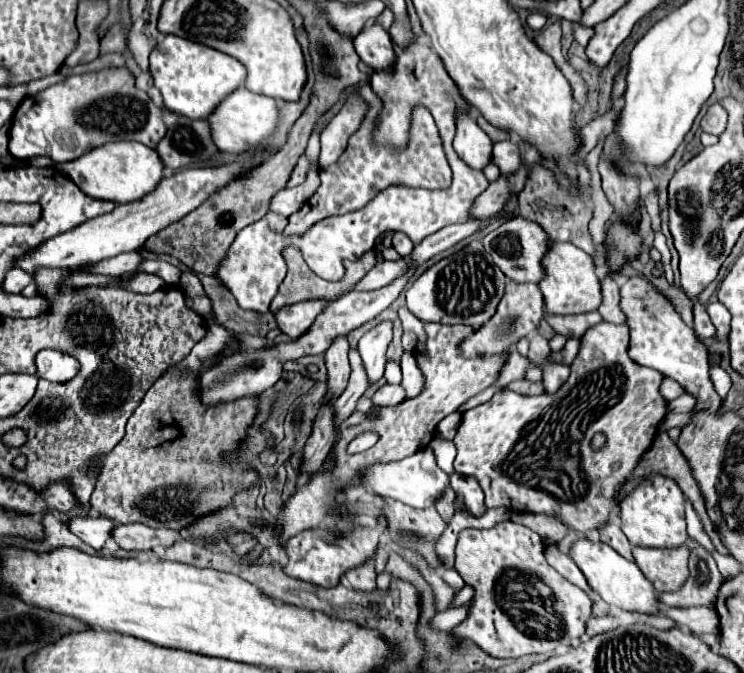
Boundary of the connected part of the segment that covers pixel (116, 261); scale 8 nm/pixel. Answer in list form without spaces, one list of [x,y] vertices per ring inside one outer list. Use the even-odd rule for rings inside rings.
[[[130,251],[130,253],[104,259],[86,271],[96,273],[96,275],[124,275],[124,273],[134,273],[142,261],[144,257],[138,251]]]

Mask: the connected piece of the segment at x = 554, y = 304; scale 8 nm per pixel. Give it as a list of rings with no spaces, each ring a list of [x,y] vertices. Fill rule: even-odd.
[[[552,243],[546,259],[544,259],[544,269],[546,277],[542,279],[542,295],[546,309],[550,313],[590,313],[596,311],[602,303],[602,293],[600,293],[600,279],[594,273],[594,261],[584,253],[578,251],[570,243]]]

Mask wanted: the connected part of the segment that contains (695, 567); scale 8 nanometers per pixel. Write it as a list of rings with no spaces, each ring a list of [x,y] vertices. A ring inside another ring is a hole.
[[[690,539],[690,577],[676,593],[660,593],[658,601],[666,607],[692,607],[692,605],[712,605],[716,601],[722,575],[710,551],[706,551],[698,541]]]

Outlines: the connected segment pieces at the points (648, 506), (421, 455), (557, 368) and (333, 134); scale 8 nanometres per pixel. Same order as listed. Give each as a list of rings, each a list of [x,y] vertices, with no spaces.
[[[654,475],[634,491],[630,491],[620,503],[622,531],[634,547],[666,547],[674,549],[688,541],[684,521],[684,493],[674,479]]]
[[[426,447],[426,449],[422,449],[422,451],[418,451],[418,453],[410,455],[410,457],[406,457],[406,459],[368,467],[362,473],[362,477],[360,477],[360,485],[372,487],[384,499],[390,497],[390,499],[402,501],[402,503],[406,503],[410,507],[424,509],[424,507],[434,505],[444,495],[444,491],[450,489],[450,477],[438,467],[434,451]]]
[[[548,363],[542,371],[544,371],[544,391],[548,395],[556,393],[566,383],[566,379],[570,375],[570,367],[558,365],[558,363]]]
[[[350,99],[344,103],[340,113],[326,125],[326,129],[320,135],[319,166],[321,169],[327,168],[338,160],[340,153],[346,149],[348,137],[358,129],[364,117],[364,111],[366,111],[366,105],[362,101]]]

